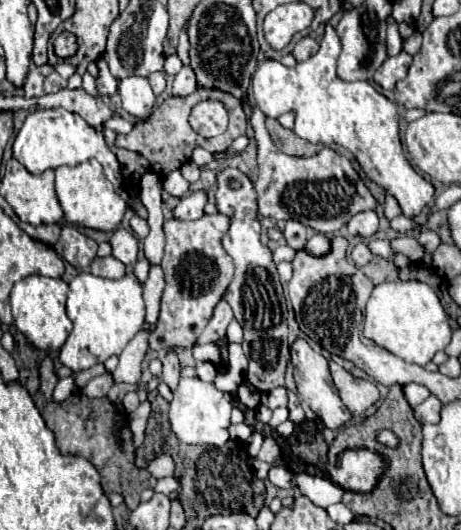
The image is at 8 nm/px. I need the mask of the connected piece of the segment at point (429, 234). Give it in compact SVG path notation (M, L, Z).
M421 231L419 239L421 239L421 243L425 243L425 251L429 251L429 259L425 259L425 265L431 265L431 255L437 249L437 245L441 243L441 239L435 231Z

